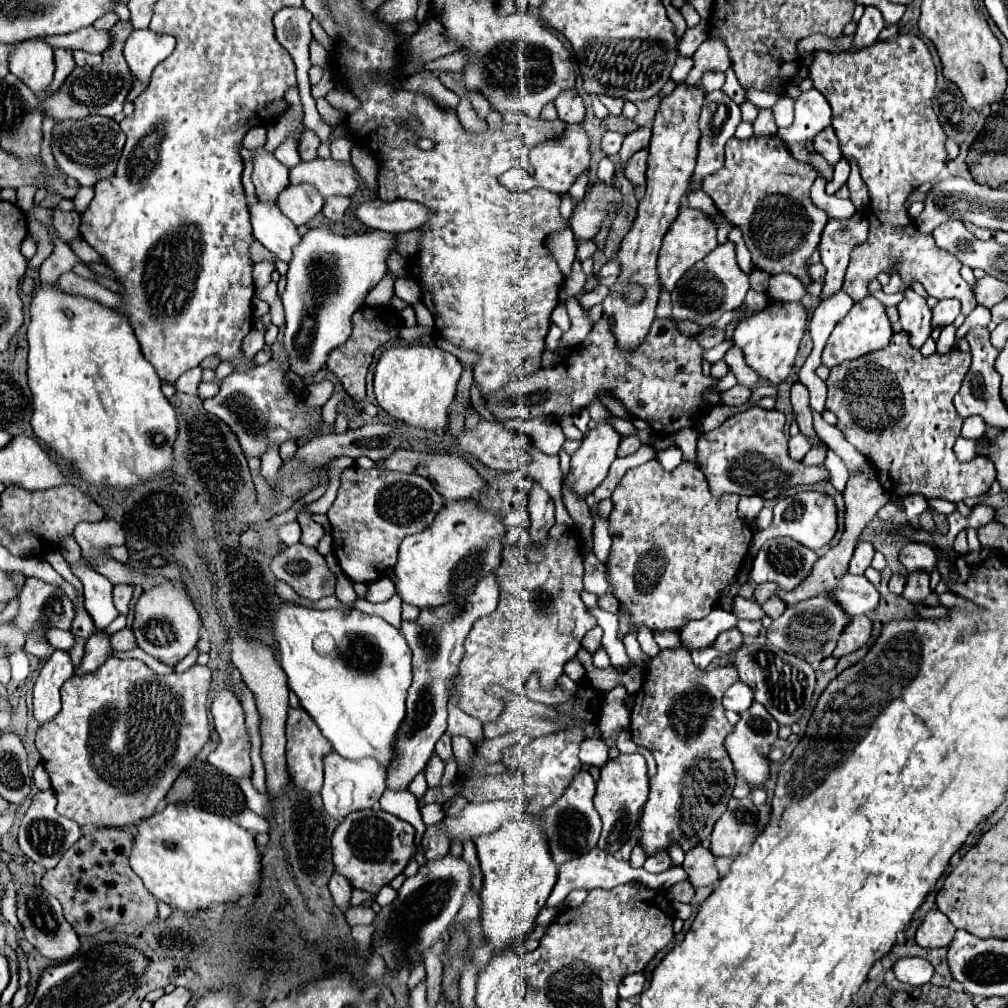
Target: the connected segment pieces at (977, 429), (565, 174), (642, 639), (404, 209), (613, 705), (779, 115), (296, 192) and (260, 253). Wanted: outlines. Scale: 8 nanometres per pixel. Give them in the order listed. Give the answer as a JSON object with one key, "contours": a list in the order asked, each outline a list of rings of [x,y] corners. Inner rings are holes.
{"contours":[[[[968,416],[964,420],[964,426],[962,426],[962,436],[964,438],[978,440],[984,434],[986,434],[986,422],[984,422],[982,416]]],[[[570,124],[568,132],[560,140],[552,140],[552,144],[542,144],[540,148],[534,148],[530,152],[530,162],[534,168],[534,180],[540,188],[558,192],[558,190],[570,190],[574,184],[574,178],[584,172],[590,164],[590,138],[582,126]]],[[[642,628],[642,630],[638,632],[638,642],[640,642],[640,646],[642,646],[642,652],[646,652],[650,658],[654,658],[654,656],[660,654],[660,648],[658,648],[658,644],[656,644],[654,638],[652,638],[652,630]]],[[[370,200],[360,204],[354,210],[354,216],[368,226],[370,230],[384,230],[384,232],[408,232],[420,228],[430,212],[418,202],[410,200],[394,200],[394,202],[382,202],[382,200]]],[[[616,686],[612,692],[606,694],[606,704],[598,712],[598,728],[600,728],[600,740],[608,740],[616,728],[626,730],[630,720],[630,710],[624,706],[624,698],[628,692],[624,686]]],[[[784,94],[778,98],[778,102],[772,106],[772,114],[774,114],[774,122],[778,128],[786,128],[792,124],[792,112],[794,112],[794,100]]],[[[308,184],[288,186],[278,200],[280,212],[284,212],[284,216],[288,216],[296,226],[308,224],[322,210],[322,206],[324,198],[314,188],[308,188]]],[[[254,240],[252,246],[250,246],[250,260],[252,262],[260,262],[260,260],[270,260],[270,262],[276,262],[276,258],[258,242]]]]}

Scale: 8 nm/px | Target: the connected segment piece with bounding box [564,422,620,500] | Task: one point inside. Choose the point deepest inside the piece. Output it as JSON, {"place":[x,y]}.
{"place":[589,466]}

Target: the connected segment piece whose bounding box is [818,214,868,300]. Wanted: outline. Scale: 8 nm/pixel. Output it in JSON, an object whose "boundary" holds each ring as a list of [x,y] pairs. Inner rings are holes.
{"boundary":[[[854,214],[846,220],[828,220],[822,230],[822,240],[818,244],[822,264],[826,266],[822,300],[836,294],[842,288],[844,272],[848,268],[850,252],[856,244],[862,244],[868,238],[868,222],[860,214]]]}

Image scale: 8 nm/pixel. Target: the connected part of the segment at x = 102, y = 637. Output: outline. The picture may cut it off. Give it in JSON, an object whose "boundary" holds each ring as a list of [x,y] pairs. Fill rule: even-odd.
{"boundary":[[[96,630],[88,640],[86,640],[86,648],[84,648],[84,658],[82,658],[82,666],[76,670],[78,674],[86,674],[86,672],[94,672],[98,666],[102,666],[112,654],[112,646],[110,646],[110,636],[104,630]]]}

